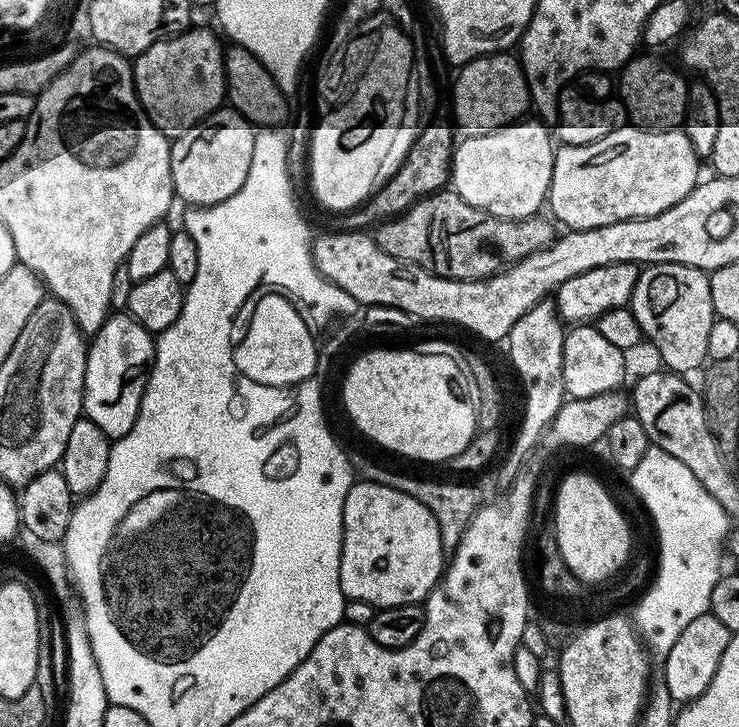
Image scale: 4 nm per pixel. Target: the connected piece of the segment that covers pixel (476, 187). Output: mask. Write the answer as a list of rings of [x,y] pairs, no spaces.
[[[528,119],[504,124],[492,132],[465,135],[465,140],[457,143],[450,184],[470,206],[507,220],[537,215],[545,207],[556,157],[554,136],[549,125]]]

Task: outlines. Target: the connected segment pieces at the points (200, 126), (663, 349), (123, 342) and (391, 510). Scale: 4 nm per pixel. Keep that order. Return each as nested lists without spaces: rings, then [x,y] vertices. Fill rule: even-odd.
[[[224,106],[175,137],[170,144],[173,193],[193,208],[209,208],[238,194],[238,190],[242,190],[242,182],[246,182],[246,174],[250,174],[256,134],[257,129],[248,123],[245,116]]]
[[[649,264],[632,291],[630,307],[645,337],[656,347],[665,369],[689,374],[708,360],[710,326],[718,319],[710,302],[709,273],[685,264]]]
[[[127,311],[109,315],[88,344],[84,375],[83,415],[109,438],[130,434],[130,426],[138,418],[152,363],[156,360],[156,340]]]
[[[363,478],[353,483],[344,503],[344,541],[340,551],[340,589],[350,600],[370,602],[377,609],[427,601],[432,589],[440,583],[446,567],[446,553],[438,534],[434,514],[410,494],[394,486],[382,486]]]

